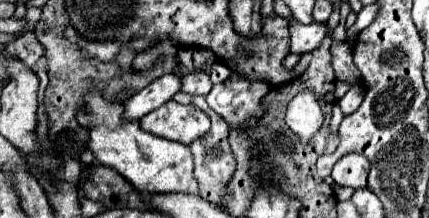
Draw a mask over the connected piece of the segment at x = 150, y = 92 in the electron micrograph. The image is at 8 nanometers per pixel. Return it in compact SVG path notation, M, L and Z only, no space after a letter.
M174 73L162 75L124 103L124 107L126 107L124 117L140 119L142 115L158 109L158 105L164 105L166 101L170 101L180 89L182 89L182 83L180 83L178 75L174 75Z

